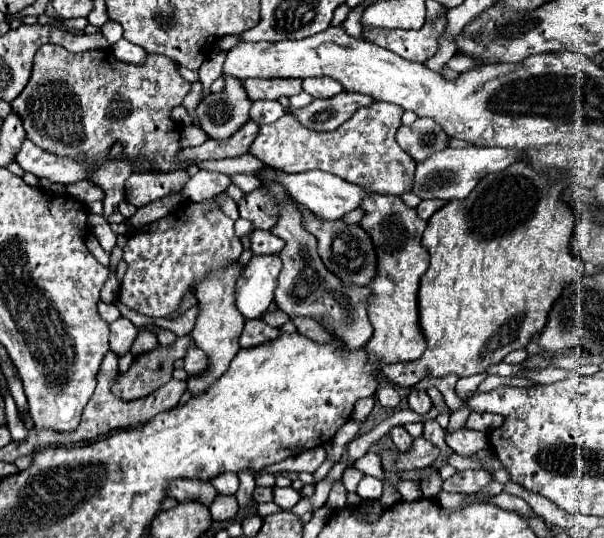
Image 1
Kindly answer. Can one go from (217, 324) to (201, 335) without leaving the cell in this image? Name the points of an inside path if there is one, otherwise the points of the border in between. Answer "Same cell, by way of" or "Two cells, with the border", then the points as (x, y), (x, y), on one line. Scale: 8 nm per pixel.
Same cell, by way of (206, 326)

